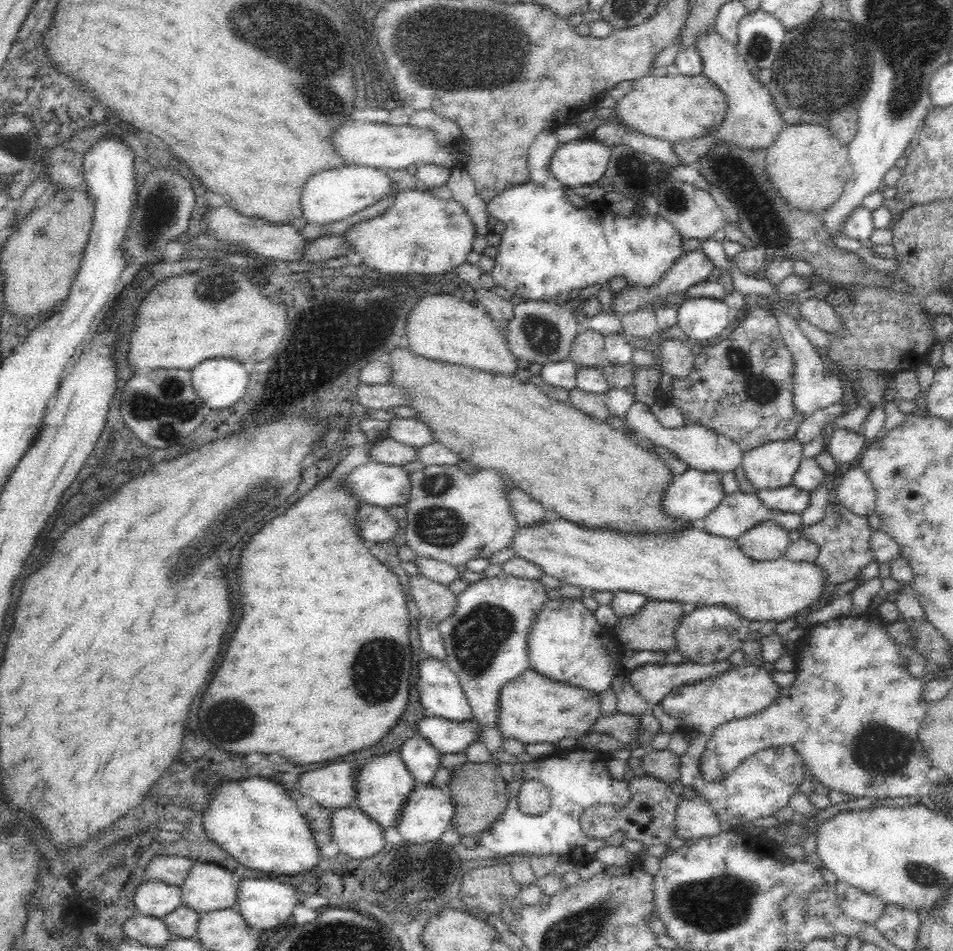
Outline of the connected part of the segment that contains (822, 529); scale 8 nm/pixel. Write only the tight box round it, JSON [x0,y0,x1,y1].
[801,500,874,584]

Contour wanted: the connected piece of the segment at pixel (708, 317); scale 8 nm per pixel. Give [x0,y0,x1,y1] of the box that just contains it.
[677,297,734,340]

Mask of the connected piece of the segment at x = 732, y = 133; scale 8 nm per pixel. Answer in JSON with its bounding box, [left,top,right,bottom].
[672,27,786,165]

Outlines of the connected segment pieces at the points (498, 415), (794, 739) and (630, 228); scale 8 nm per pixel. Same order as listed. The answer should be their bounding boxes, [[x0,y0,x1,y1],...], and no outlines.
[[386,346,691,532],[698,614,931,799],[487,180,683,305]]

